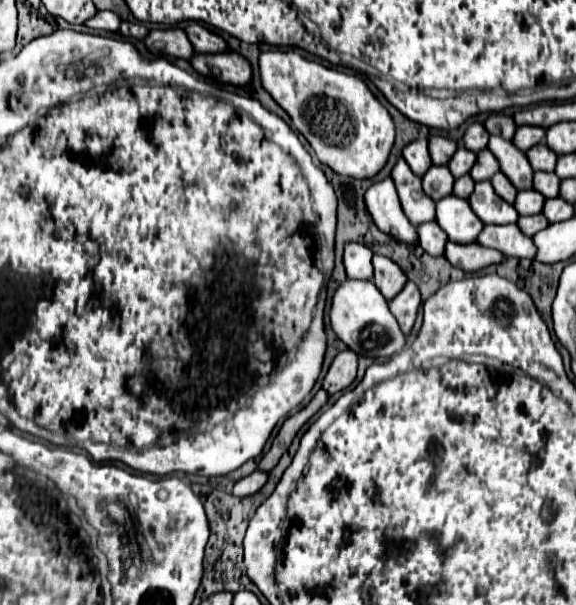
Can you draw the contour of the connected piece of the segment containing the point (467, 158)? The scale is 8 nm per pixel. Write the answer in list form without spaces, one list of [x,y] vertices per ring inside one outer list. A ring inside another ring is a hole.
[[[459,147],[455,151],[455,155],[451,157],[451,161],[447,163],[447,167],[449,167],[449,171],[455,177],[461,177],[461,175],[469,173],[469,169],[473,167],[473,163],[475,163],[475,153],[469,151],[469,149],[465,149],[465,147]]]

